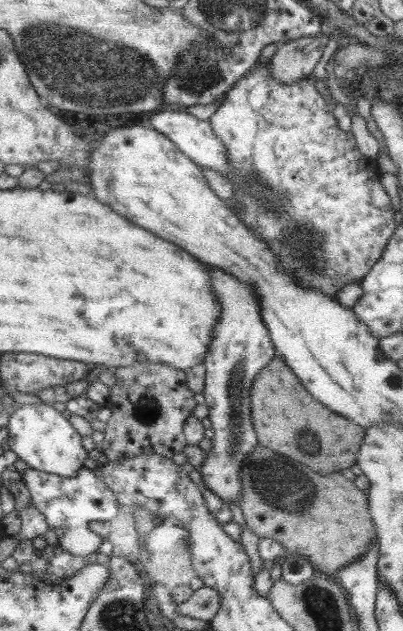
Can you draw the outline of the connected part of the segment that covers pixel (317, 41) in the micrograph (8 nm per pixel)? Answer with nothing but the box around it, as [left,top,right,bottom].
[271,32,328,84]

